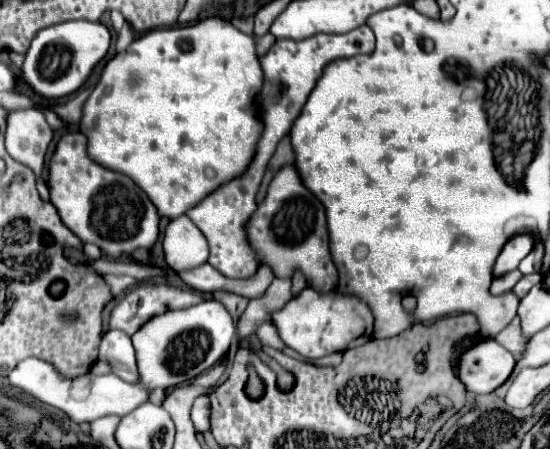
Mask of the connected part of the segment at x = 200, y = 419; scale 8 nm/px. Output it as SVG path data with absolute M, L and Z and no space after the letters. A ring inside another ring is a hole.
M198 396L198 400L192 406L192 422L194 422L194 426L196 426L198 432L208 432L210 430L208 416L210 416L208 396Z

